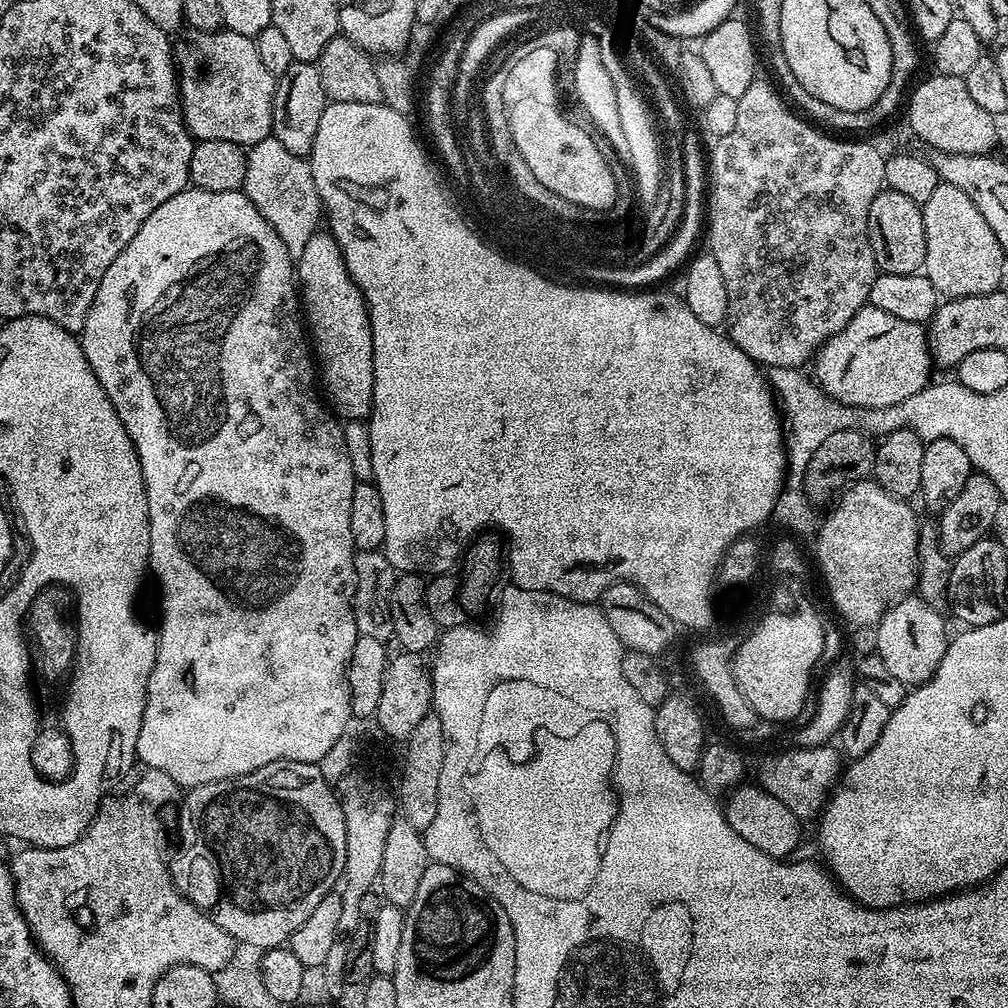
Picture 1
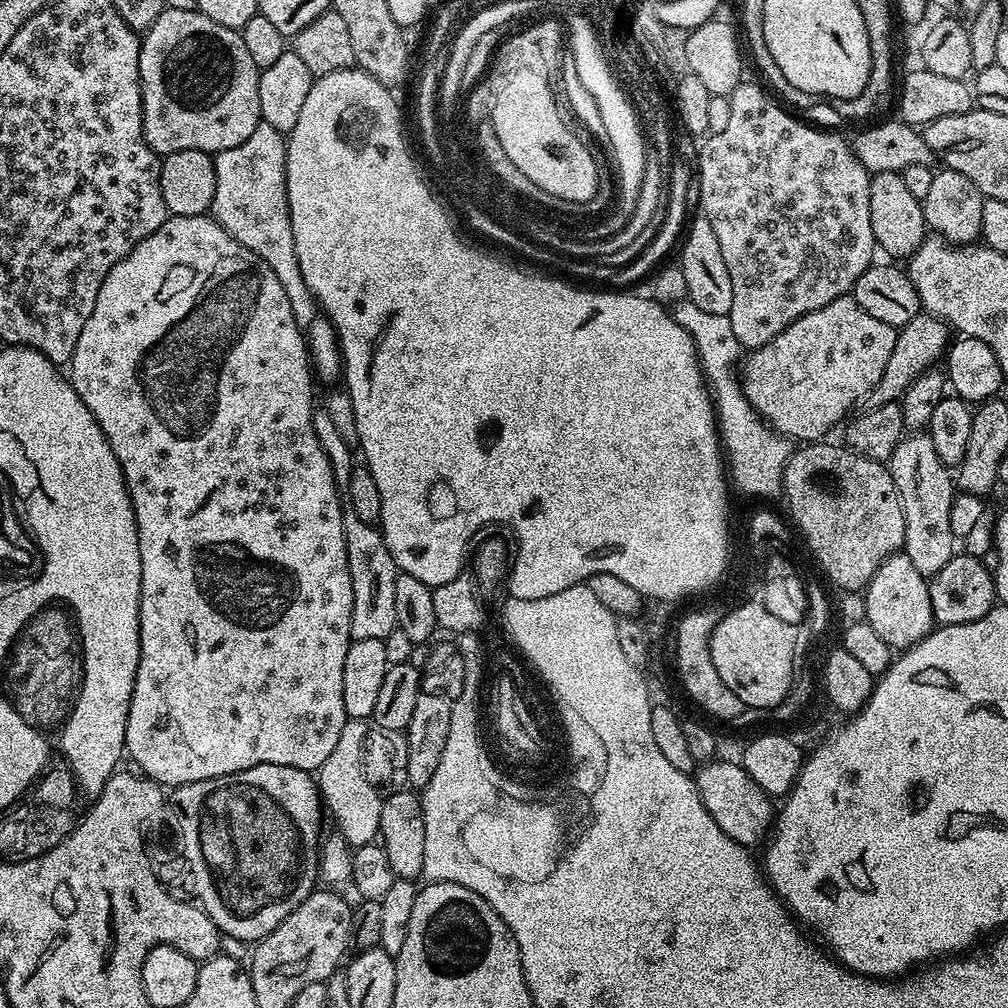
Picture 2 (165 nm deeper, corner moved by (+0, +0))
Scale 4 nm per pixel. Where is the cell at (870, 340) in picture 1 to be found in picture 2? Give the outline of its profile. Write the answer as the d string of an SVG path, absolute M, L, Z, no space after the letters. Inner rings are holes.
M851 295L839 296L834 302L798 318L782 334L778 334L766 346L753 348L743 357L739 373L744 396L752 408L768 425L796 442L820 442L840 419L849 415L855 404L859 405L864 395L874 390L874 382L882 378L886 362L890 362L890 350L894 350L897 329L886 322L878 322L857 306Z

